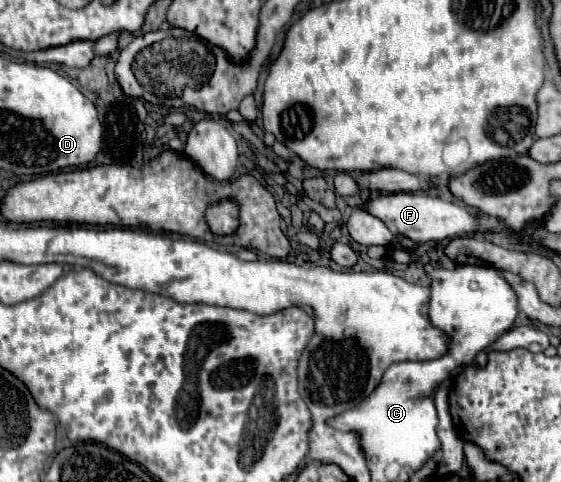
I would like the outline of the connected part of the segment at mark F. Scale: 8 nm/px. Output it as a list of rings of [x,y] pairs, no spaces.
[[[396,192],[396,194],[376,194],[370,200],[366,200],[364,210],[368,214],[374,214],[378,220],[386,222],[388,230],[396,236],[406,236],[414,240],[416,244],[430,242],[430,240],[444,240],[444,238],[456,238],[460,234],[470,234],[476,230],[500,230],[504,232],[504,224],[498,218],[478,214],[472,216],[464,206],[446,202],[442,198],[424,196],[420,192]]]

